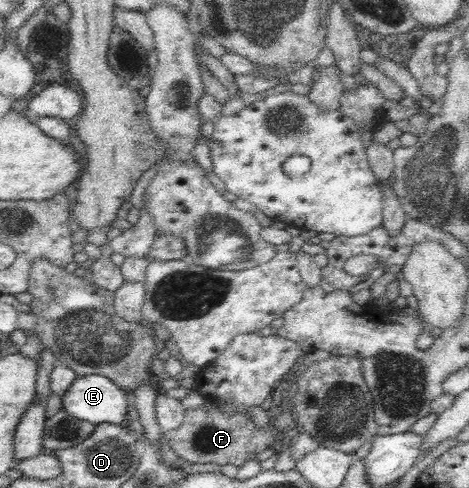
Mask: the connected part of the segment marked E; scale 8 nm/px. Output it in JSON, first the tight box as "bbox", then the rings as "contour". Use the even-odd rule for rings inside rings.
{"bbox":[62,375,131,431],"contour":[[[104,375],[77,376],[62,399],[62,407],[69,415],[81,421],[89,422],[93,425],[109,423],[131,431],[129,425],[127,425],[127,415],[129,413],[127,394],[116,383],[113,383],[112,379],[107,379]]]}

